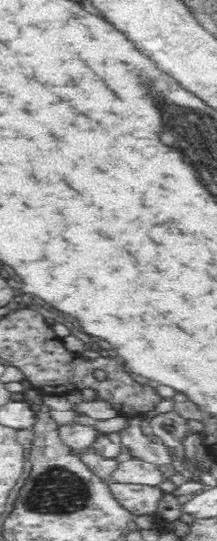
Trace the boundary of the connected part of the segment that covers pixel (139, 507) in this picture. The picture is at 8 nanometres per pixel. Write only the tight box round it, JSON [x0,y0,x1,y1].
[109,482,165,519]

